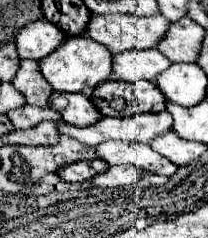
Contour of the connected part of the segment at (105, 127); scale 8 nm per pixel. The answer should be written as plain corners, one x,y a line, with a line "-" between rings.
143,113
131,117
101,117
91,127
75,127
69,123
59,123
59,133
65,133
85,145
97,145
109,139
121,139
129,143
149,143
159,133
171,129
171,115
161,113

